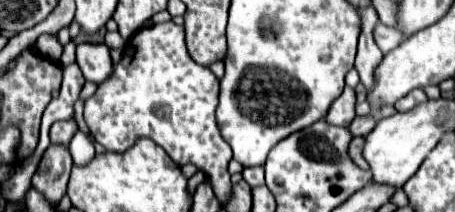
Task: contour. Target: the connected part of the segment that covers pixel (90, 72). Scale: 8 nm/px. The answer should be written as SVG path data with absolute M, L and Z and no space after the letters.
M80 43L76 47L76 63L84 77L94 83L106 81L114 69L110 49L104 43Z

